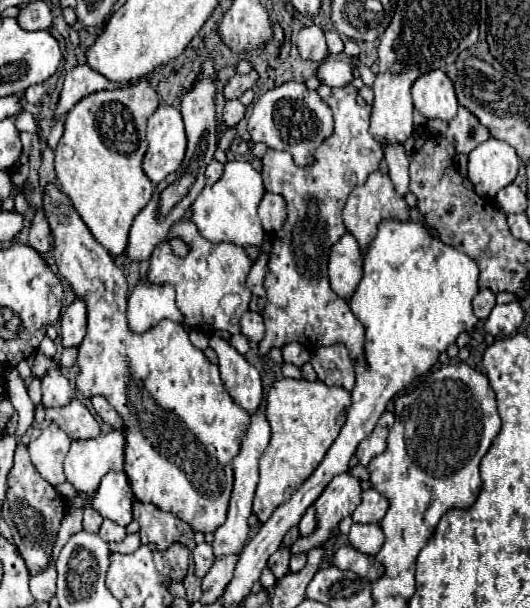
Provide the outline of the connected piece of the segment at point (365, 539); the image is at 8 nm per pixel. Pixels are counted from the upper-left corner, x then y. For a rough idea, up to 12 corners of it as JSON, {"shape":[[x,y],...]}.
{"shape":[[354,523],[350,545],[366,555],[376,555],[384,545],[380,525]]}

